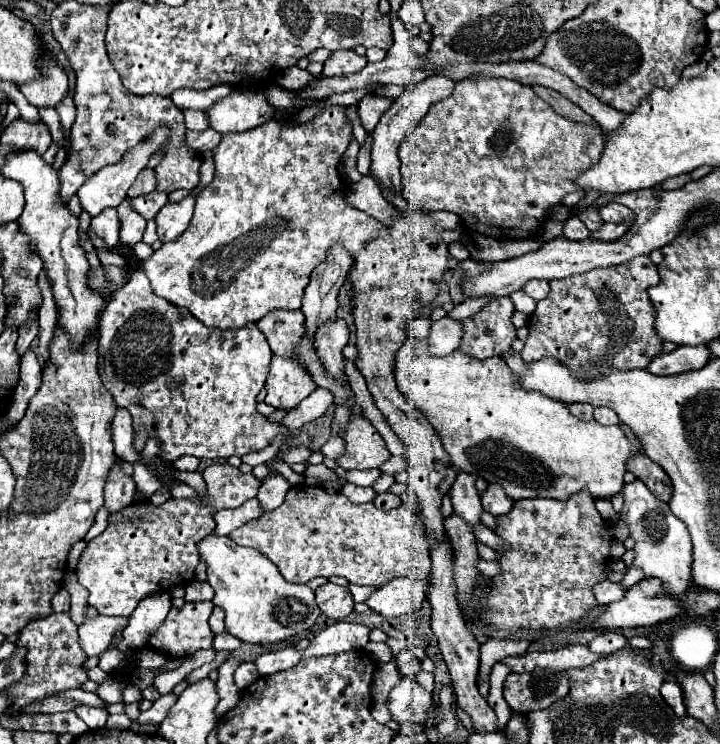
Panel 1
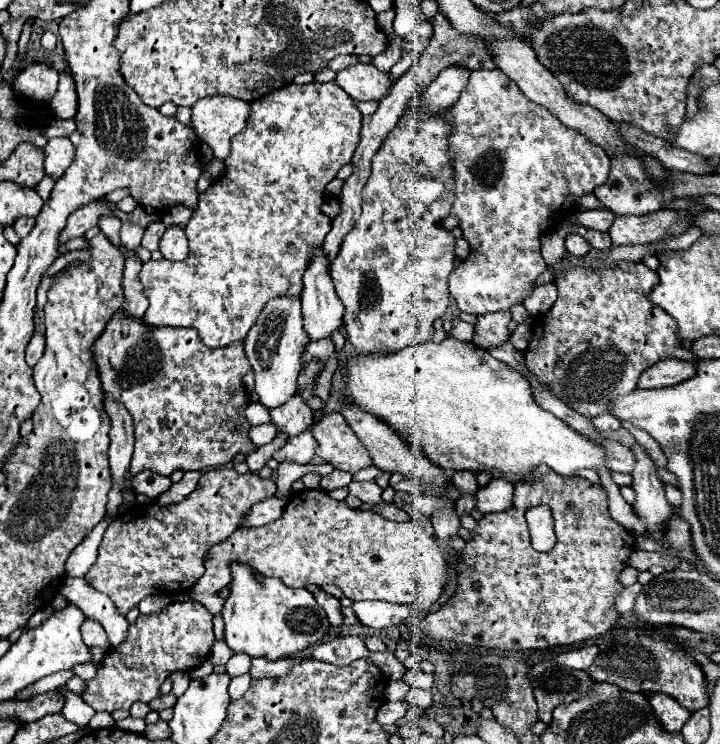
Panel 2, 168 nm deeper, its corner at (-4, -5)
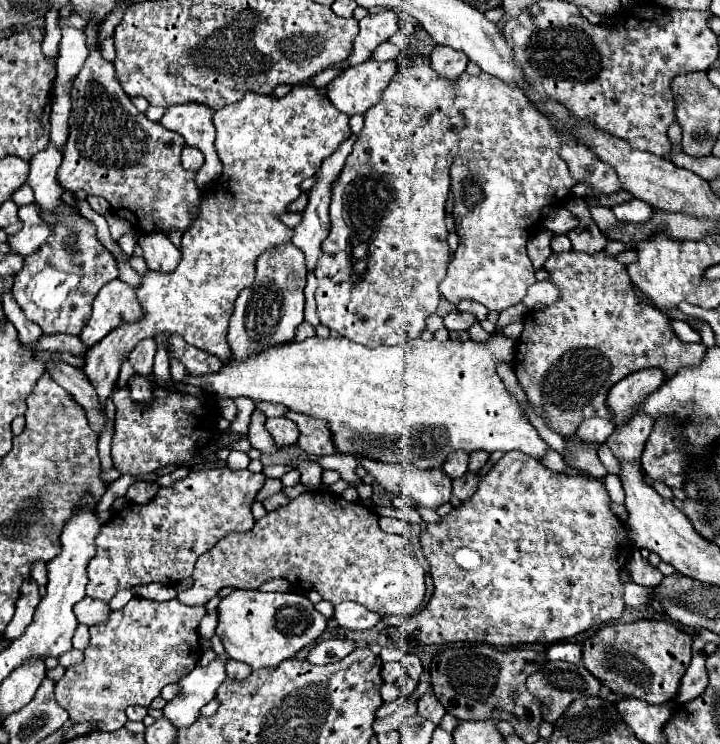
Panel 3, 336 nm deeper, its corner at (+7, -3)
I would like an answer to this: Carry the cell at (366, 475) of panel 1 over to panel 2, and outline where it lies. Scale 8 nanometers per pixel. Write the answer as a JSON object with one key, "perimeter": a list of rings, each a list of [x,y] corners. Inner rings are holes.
{"perimeter":[[[334,469],[330,475],[324,475],[324,477],[320,479],[320,489],[324,489],[324,491],[334,491],[334,489],[338,489],[338,487],[346,487],[346,485],[350,483],[350,479],[352,479],[352,477],[350,477],[348,473]]]}

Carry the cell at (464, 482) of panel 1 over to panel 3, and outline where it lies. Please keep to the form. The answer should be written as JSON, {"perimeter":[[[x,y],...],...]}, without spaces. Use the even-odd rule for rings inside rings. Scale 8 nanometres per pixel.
{"perimeter":[[[457,453],[457,455],[451,455],[451,457],[445,461],[443,471],[445,471],[451,479],[461,479],[461,477],[465,477],[465,473],[467,473],[467,463],[469,463],[469,455]]]}

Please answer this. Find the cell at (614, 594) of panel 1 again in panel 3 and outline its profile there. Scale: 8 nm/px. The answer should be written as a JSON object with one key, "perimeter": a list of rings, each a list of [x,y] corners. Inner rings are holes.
{"perimeter":[[[625,583],[625,593],[623,593],[623,601],[627,607],[637,607],[637,605],[643,605],[647,603],[651,597],[651,589],[645,589],[637,583]]]}

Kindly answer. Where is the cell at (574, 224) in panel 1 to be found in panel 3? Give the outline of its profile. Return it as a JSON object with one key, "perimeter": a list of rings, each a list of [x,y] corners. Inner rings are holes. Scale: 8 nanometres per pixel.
{"perimeter":[[[555,235],[551,241],[551,249],[553,249],[553,253],[563,253],[563,251],[569,251],[573,247],[571,247],[571,241],[567,235]]]}

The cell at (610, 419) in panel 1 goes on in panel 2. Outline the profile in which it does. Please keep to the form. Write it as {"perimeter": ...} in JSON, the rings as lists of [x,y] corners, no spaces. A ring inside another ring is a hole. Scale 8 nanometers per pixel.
{"perimeter":[[[604,413],[604,415],[594,417],[592,423],[594,423],[594,427],[596,427],[598,431],[606,431],[606,433],[620,429],[620,421],[618,421],[614,415],[610,415],[610,413]]]}

